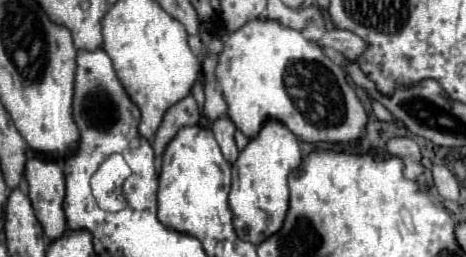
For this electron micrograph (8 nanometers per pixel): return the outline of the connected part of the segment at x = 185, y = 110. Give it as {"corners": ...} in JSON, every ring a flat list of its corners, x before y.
{"corners":[[187,96,185,100,177,102,175,106,171,106,155,134,153,140,153,150,155,150,155,158,163,156,165,146,175,138,175,134,185,128,185,126,195,126,199,124,199,110,197,104,193,100,193,96]]}

